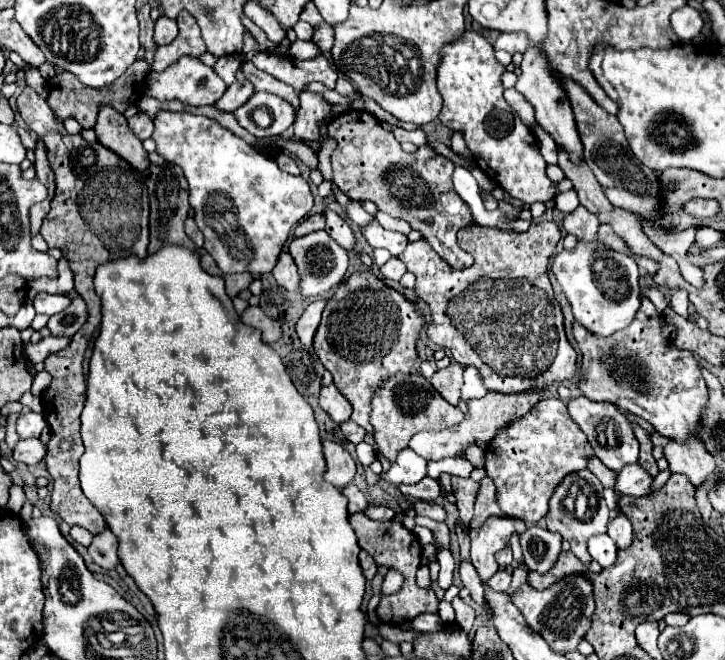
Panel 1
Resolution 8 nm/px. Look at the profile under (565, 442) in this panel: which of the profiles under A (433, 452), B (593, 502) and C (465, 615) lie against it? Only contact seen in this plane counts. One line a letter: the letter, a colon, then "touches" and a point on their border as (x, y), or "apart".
A: touches (512, 421)
B: touches (556, 486)
C: apart

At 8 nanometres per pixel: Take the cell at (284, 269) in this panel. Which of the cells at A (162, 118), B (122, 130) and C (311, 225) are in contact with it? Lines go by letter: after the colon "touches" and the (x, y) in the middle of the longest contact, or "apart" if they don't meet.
A: touches (276, 261)
B: apart
C: apart

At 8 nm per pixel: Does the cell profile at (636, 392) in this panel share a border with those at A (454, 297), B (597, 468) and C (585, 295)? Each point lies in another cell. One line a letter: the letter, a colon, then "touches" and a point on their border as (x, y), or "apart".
A: touches (578, 368)
B: apart
C: touches (617, 331)

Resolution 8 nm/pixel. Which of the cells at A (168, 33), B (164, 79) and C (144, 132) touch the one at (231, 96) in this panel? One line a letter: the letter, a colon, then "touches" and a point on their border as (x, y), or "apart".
A: apart
B: touches (220, 96)
C: apart

